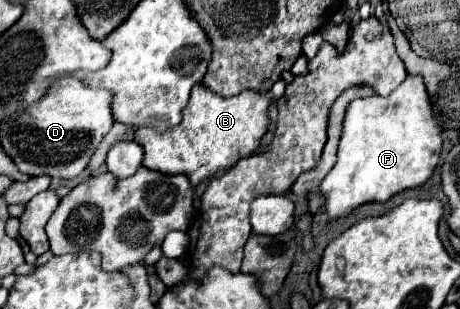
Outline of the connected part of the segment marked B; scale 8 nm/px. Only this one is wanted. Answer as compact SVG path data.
M201 84L193 86L191 100L181 112L181 124L163 132L153 126L139 126L135 130L135 142L145 150L143 166L161 174L185 174L189 182L197 186L219 170L225 170L255 152L269 124L269 102L269 92L259 94L255 90L245 90L237 96L223 98Z

